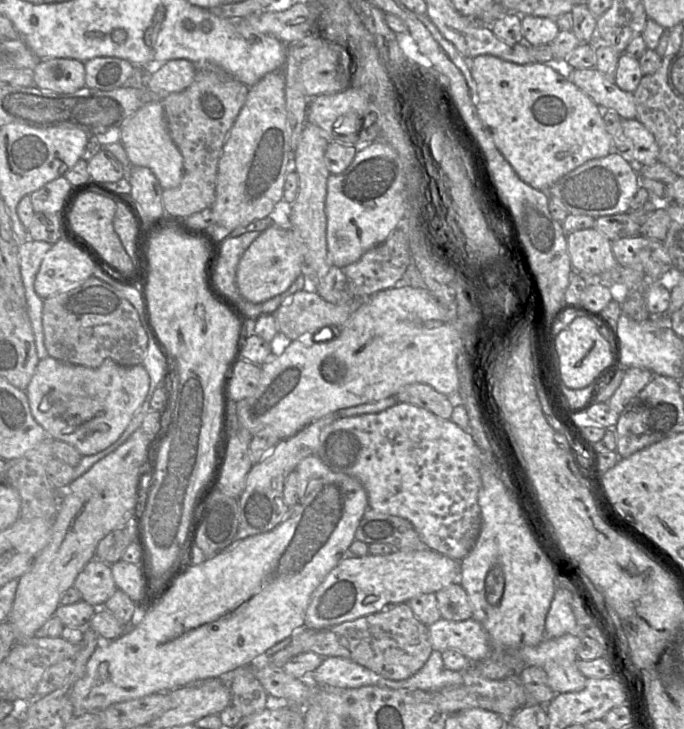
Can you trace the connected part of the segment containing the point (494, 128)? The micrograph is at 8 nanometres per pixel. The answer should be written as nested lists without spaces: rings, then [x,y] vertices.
[[[480,55],[469,61],[471,75],[476,83],[476,109],[478,116],[483,125],[491,133],[496,147],[511,165],[517,176],[532,188],[539,191],[547,191],[560,178],[583,165],[585,162],[592,159],[604,158],[613,152],[612,139],[607,133],[602,119],[603,110],[567,78],[567,70],[569,70],[569,68],[540,62],[516,64],[491,55]]]

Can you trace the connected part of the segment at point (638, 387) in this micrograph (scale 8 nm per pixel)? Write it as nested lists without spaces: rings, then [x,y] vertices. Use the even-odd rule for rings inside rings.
[[[641,367],[624,368],[621,384],[606,402],[612,410],[620,414],[628,402],[636,396],[653,378],[654,374]]]

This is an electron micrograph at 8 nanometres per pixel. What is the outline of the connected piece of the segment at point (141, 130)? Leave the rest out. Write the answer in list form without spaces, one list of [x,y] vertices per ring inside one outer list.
[[[151,101],[131,115],[120,127],[120,142],[130,164],[149,168],[164,190],[180,185],[183,176],[183,157],[168,131],[161,101]]]

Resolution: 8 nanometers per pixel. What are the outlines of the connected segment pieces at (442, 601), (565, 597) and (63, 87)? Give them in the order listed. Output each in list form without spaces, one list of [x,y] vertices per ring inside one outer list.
[[[453,582],[435,593],[441,617],[446,620],[463,621],[473,615],[472,604],[459,582]]]
[[[562,588],[555,590],[545,621],[547,639],[558,638],[568,633],[578,635],[578,625],[571,602],[572,592]]]
[[[71,58],[41,59],[33,69],[33,79],[41,90],[72,93],[86,86],[84,62]]]

